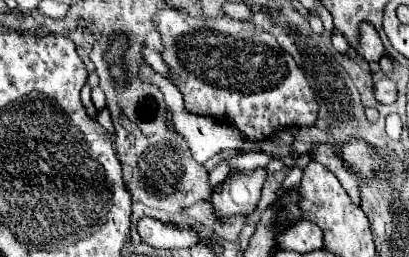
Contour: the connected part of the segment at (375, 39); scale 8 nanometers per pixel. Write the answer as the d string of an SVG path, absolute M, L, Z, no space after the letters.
M364 21L364 23L358 25L358 33L360 33L360 39L358 39L358 45L356 45L356 53L368 63L380 61L384 47L382 47L382 41L380 41L376 29L368 21Z

